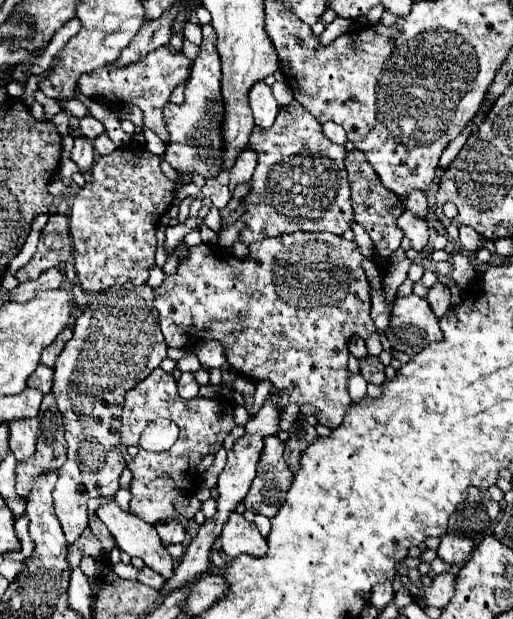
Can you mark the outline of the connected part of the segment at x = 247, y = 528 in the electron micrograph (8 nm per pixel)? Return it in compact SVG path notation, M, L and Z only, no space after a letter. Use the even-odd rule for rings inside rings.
M237 511L229 515L229 521L225 523L223 533L221 533L221 543L223 543L223 551L231 559L239 557L241 553L263 557L267 551L267 539L259 533L257 525L247 521Z

